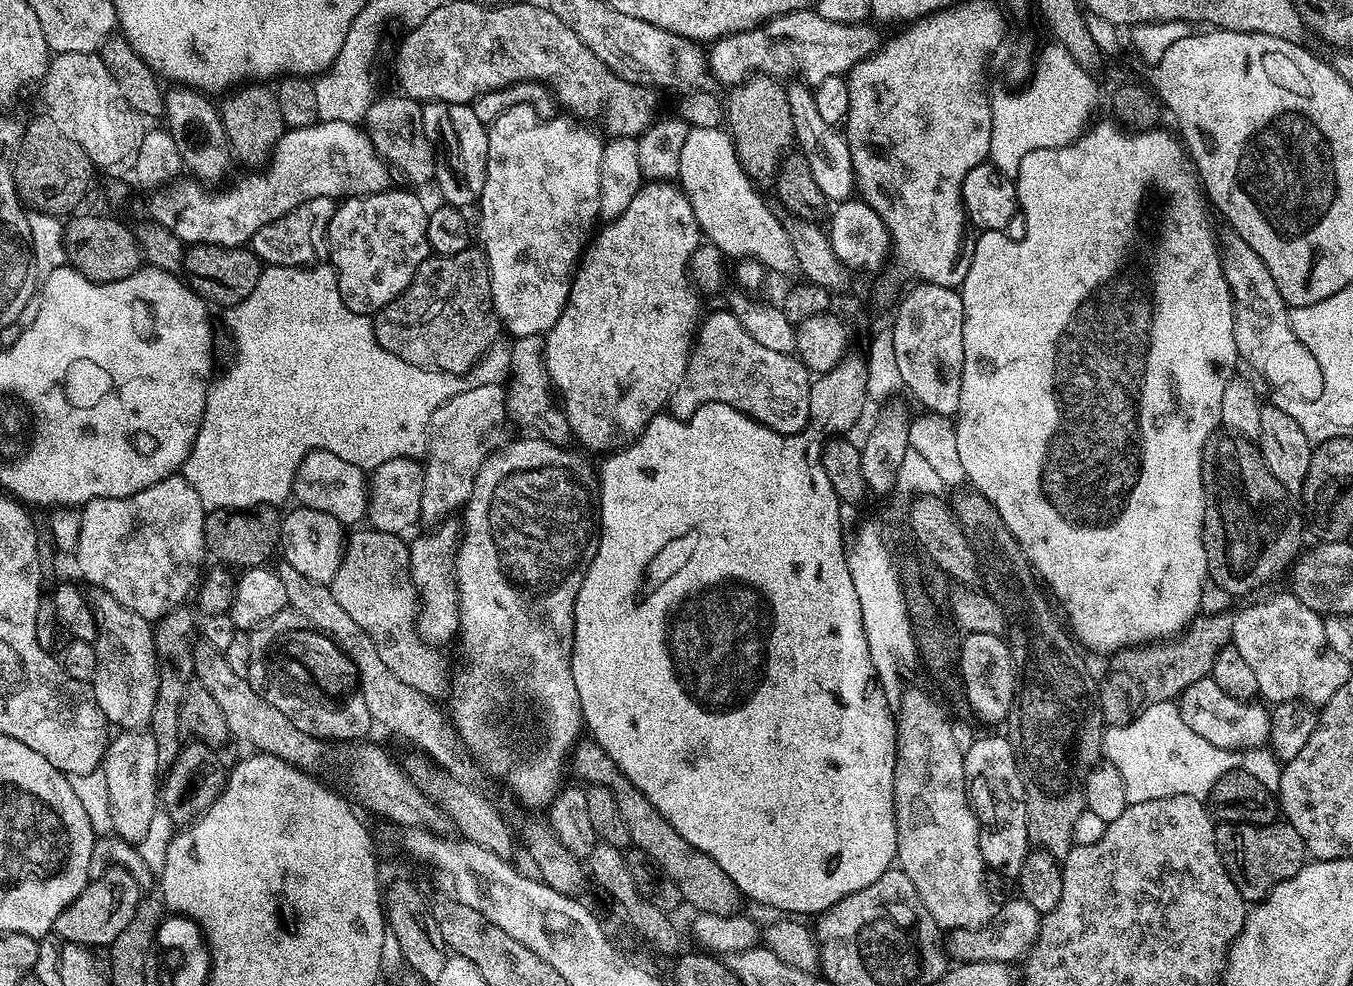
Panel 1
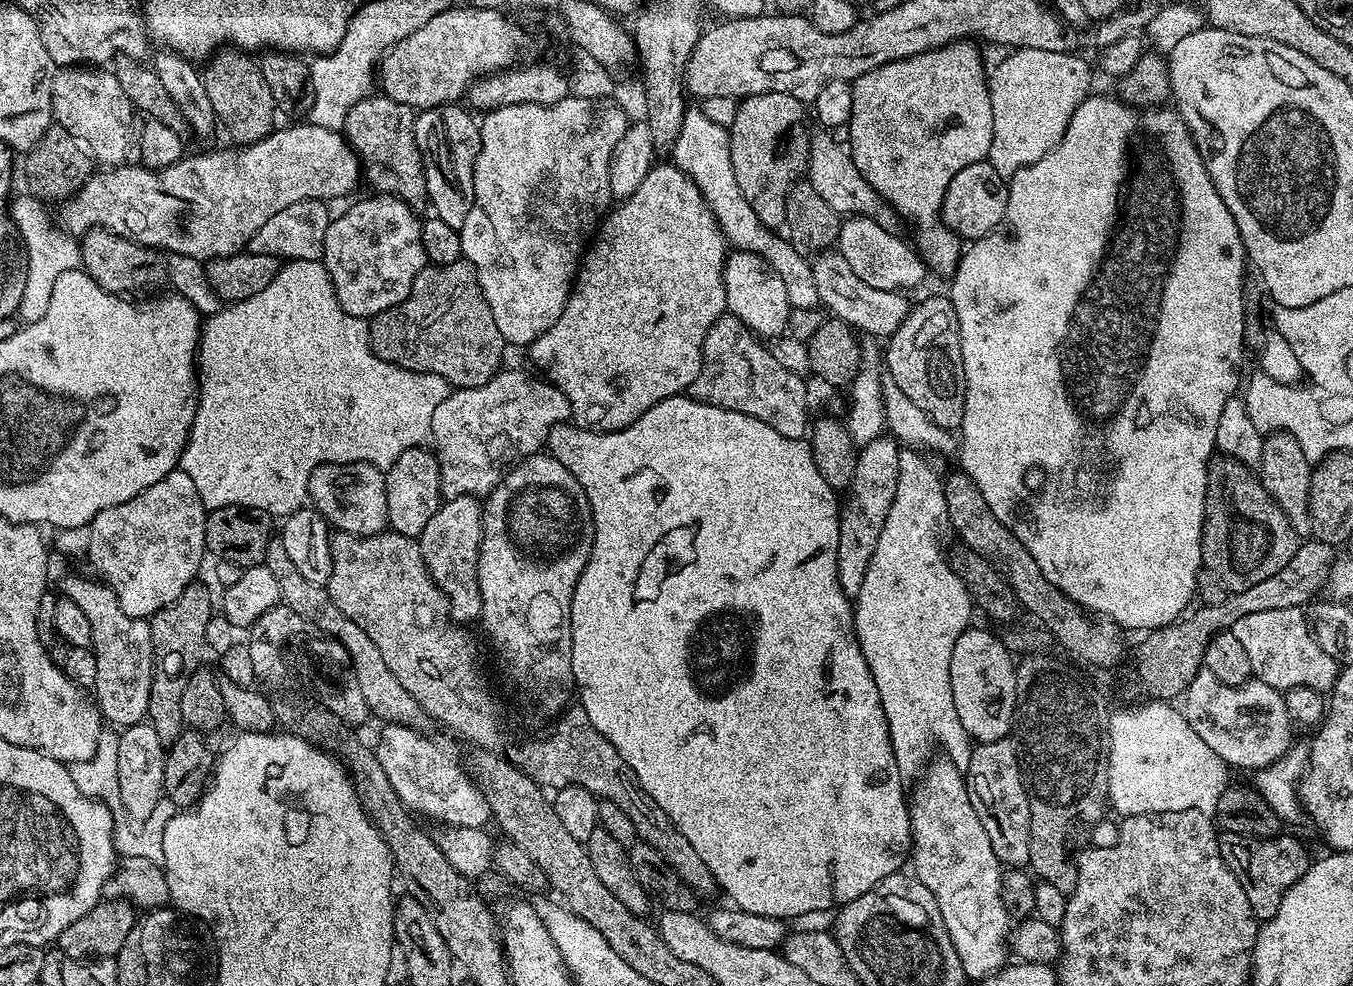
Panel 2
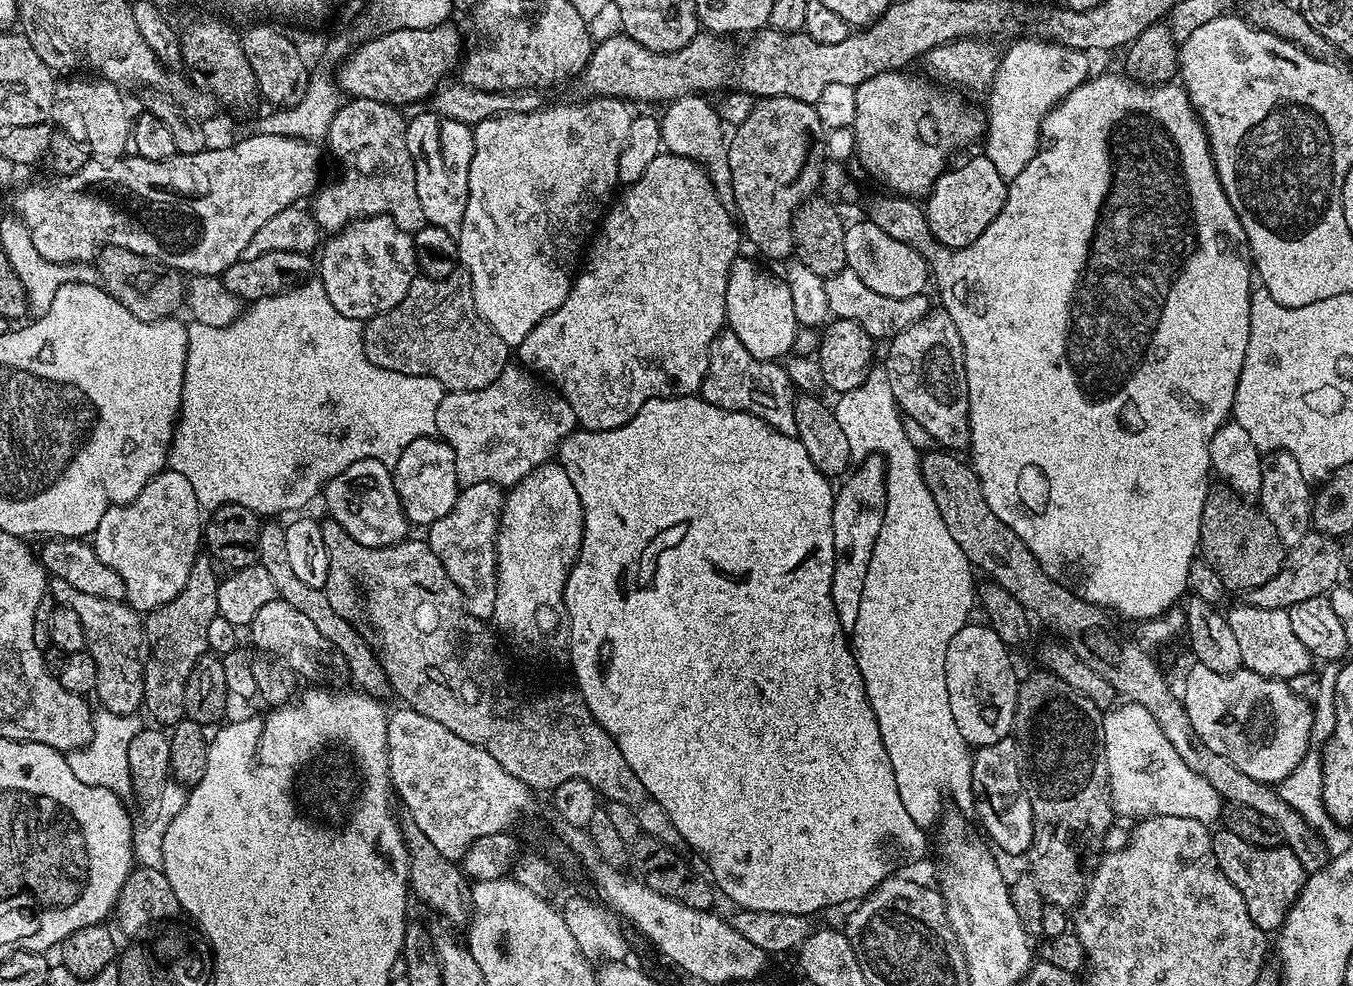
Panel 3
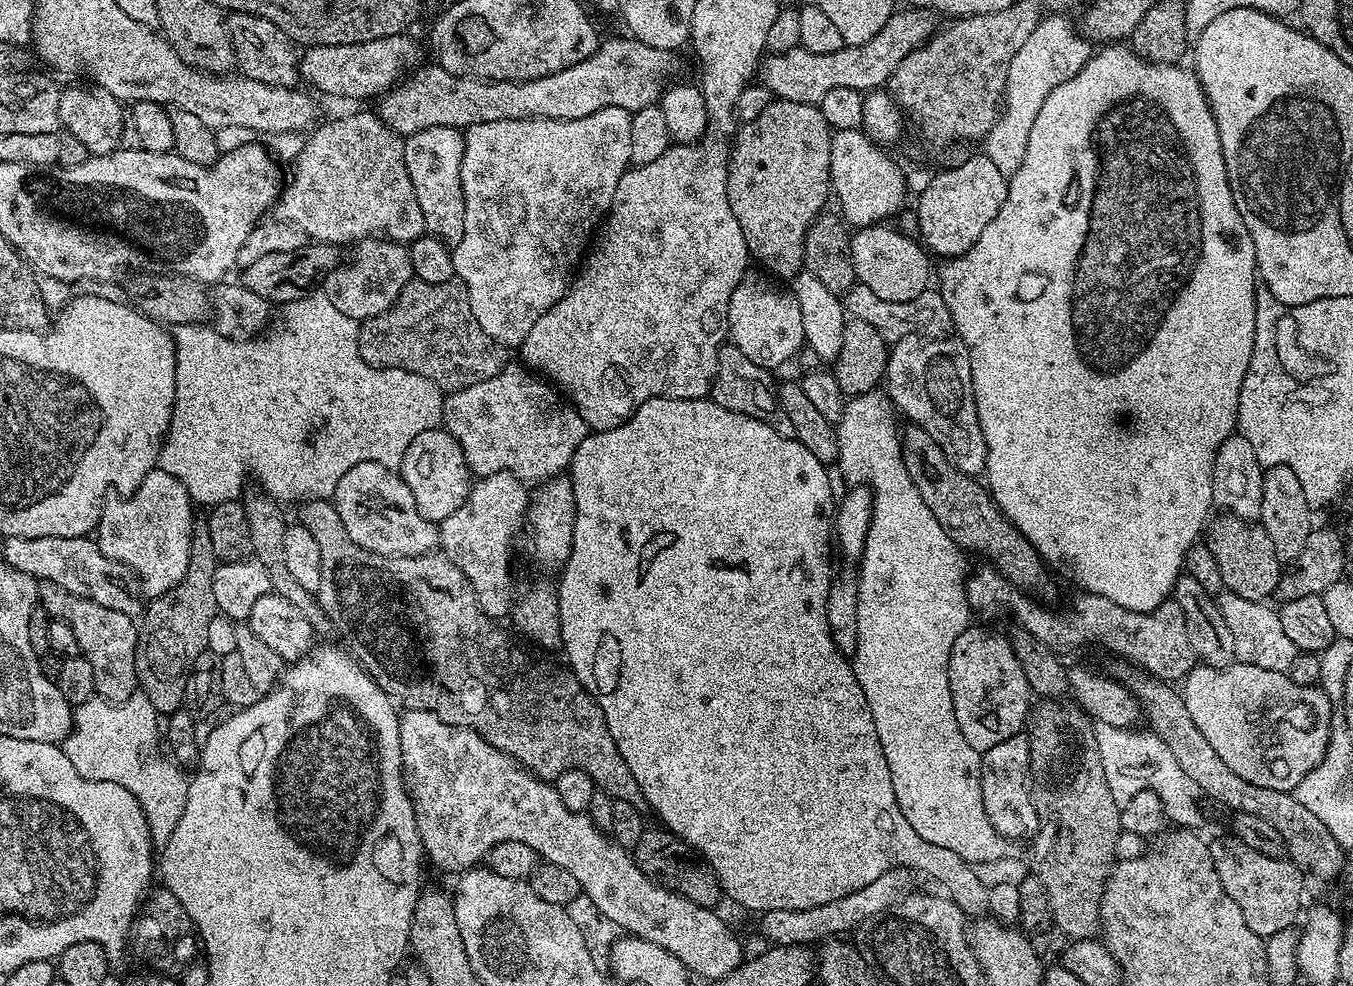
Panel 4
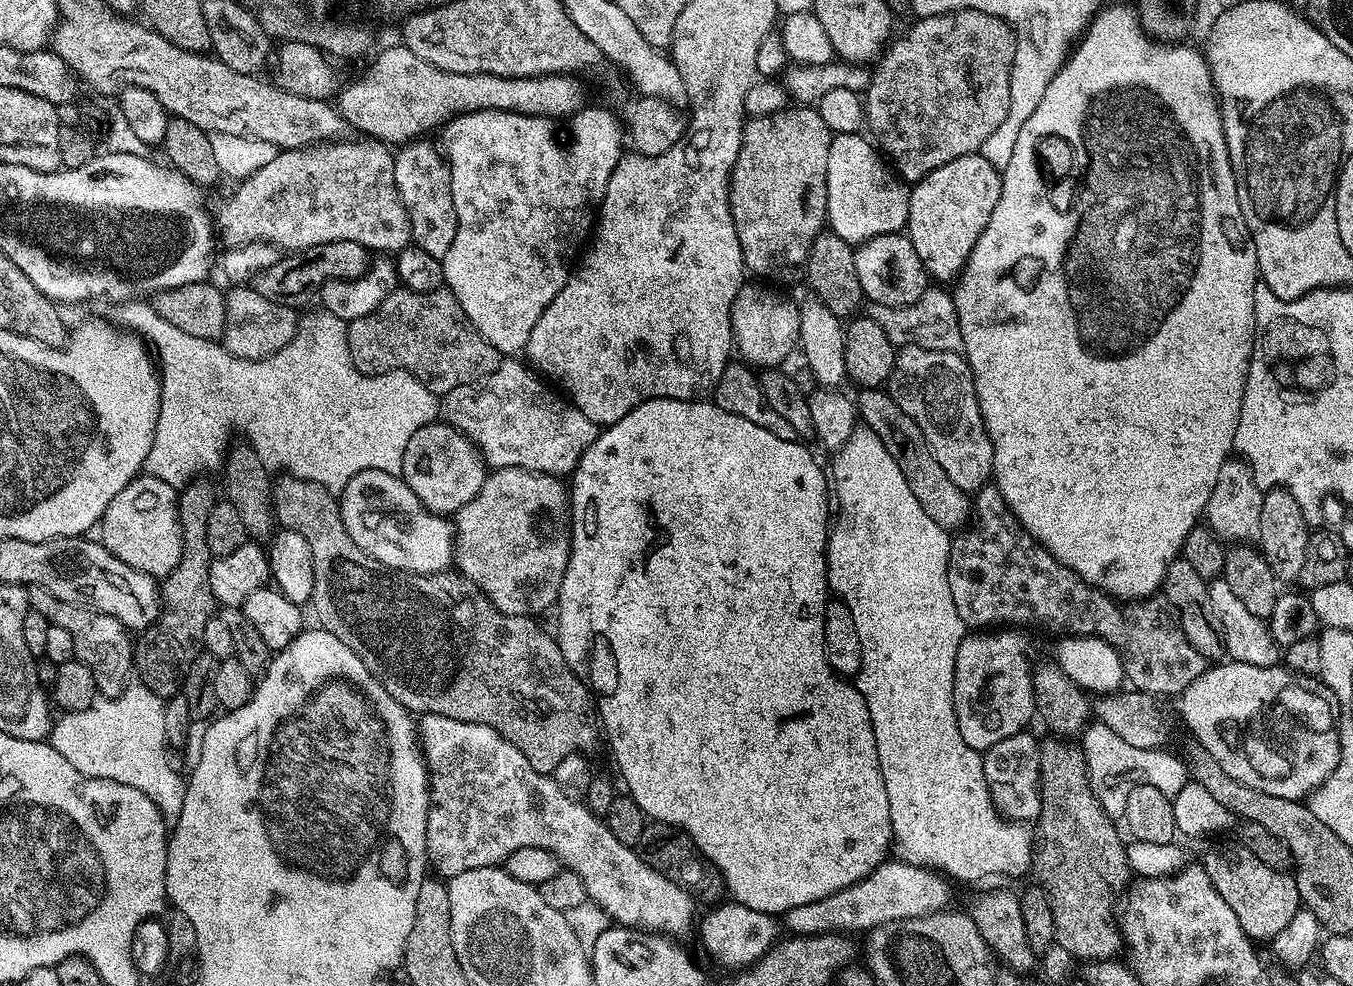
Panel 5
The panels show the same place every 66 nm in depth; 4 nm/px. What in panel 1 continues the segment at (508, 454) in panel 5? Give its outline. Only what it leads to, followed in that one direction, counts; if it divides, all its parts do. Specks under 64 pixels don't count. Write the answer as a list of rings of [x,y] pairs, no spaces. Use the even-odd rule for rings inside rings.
[[[503,383],[474,384],[454,398],[450,398],[438,410],[434,410],[432,421],[428,427],[428,455],[424,464],[424,489],[422,490],[421,517],[428,522],[438,522],[449,517],[452,512],[463,509],[468,503],[470,494],[474,490],[474,482],[478,478],[478,470],[493,452],[505,447],[509,443],[508,393]]]

